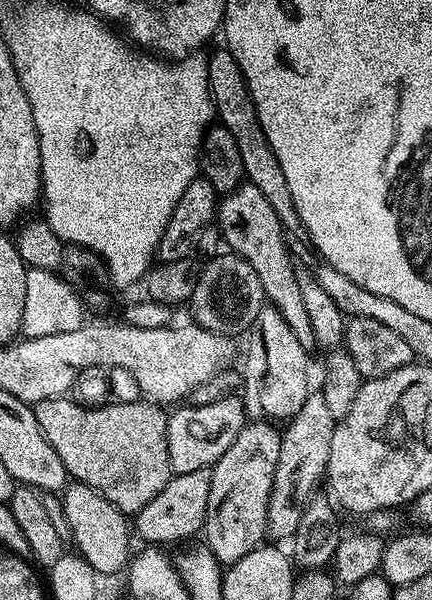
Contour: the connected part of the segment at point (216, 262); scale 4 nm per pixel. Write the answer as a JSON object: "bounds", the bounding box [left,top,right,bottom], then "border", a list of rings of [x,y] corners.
{"bounds":[189,252,265,336],"border":[[[219,252],[204,262],[207,263],[198,271],[189,303],[194,325],[217,334],[240,336],[258,320],[265,307],[261,280],[257,280],[253,264],[239,254]]]}

